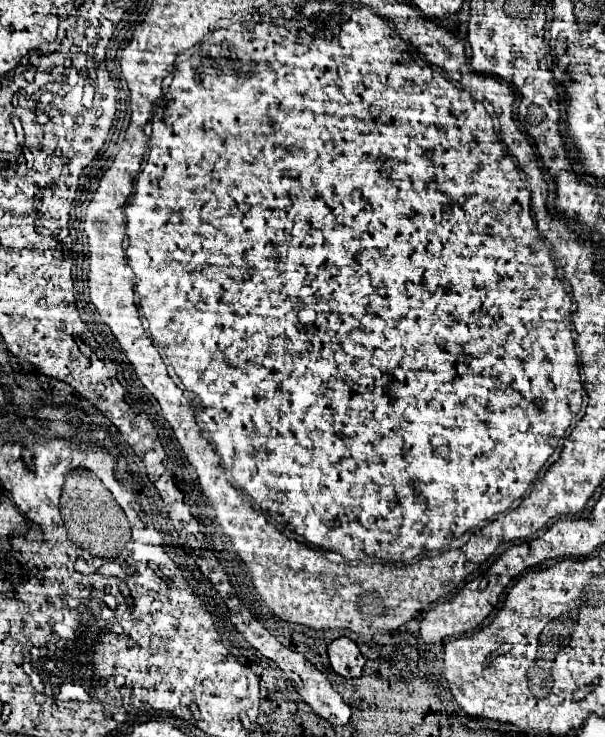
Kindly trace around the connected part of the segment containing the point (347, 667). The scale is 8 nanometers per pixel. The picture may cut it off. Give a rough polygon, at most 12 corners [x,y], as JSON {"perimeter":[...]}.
{"perimeter":[[354,641],[330,643],[332,669],[342,677],[360,677],[364,657]]}

